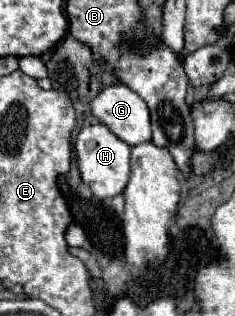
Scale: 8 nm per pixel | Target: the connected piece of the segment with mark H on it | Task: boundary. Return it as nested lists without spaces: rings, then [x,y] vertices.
[[[96,123],[84,127],[76,137],[76,155],[84,185],[88,185],[98,199],[112,199],[124,191],[130,177],[130,145],[120,141],[106,125]]]

